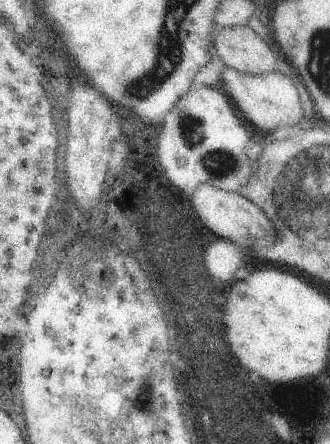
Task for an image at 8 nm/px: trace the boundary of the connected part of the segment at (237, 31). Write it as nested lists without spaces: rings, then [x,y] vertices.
[[[223,26],[213,40],[213,53],[229,69],[263,75],[277,70],[280,57],[258,33],[247,26]]]

